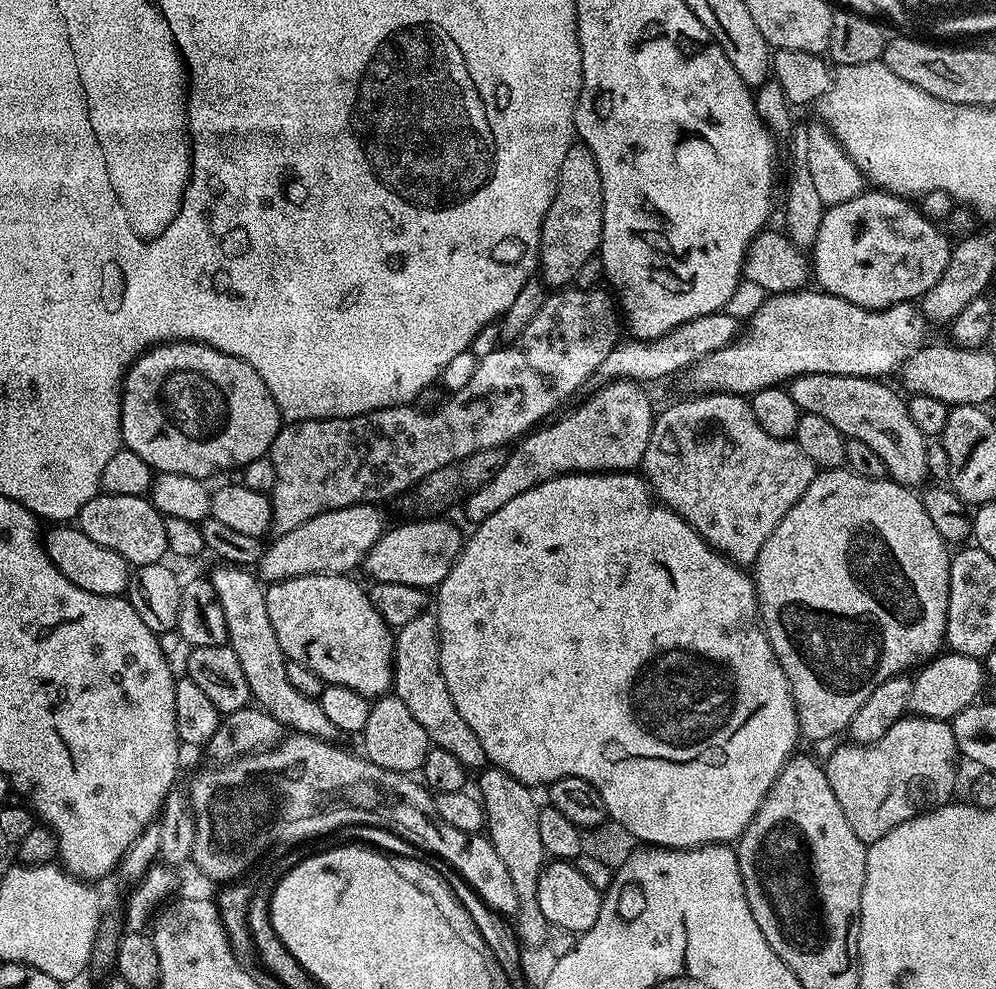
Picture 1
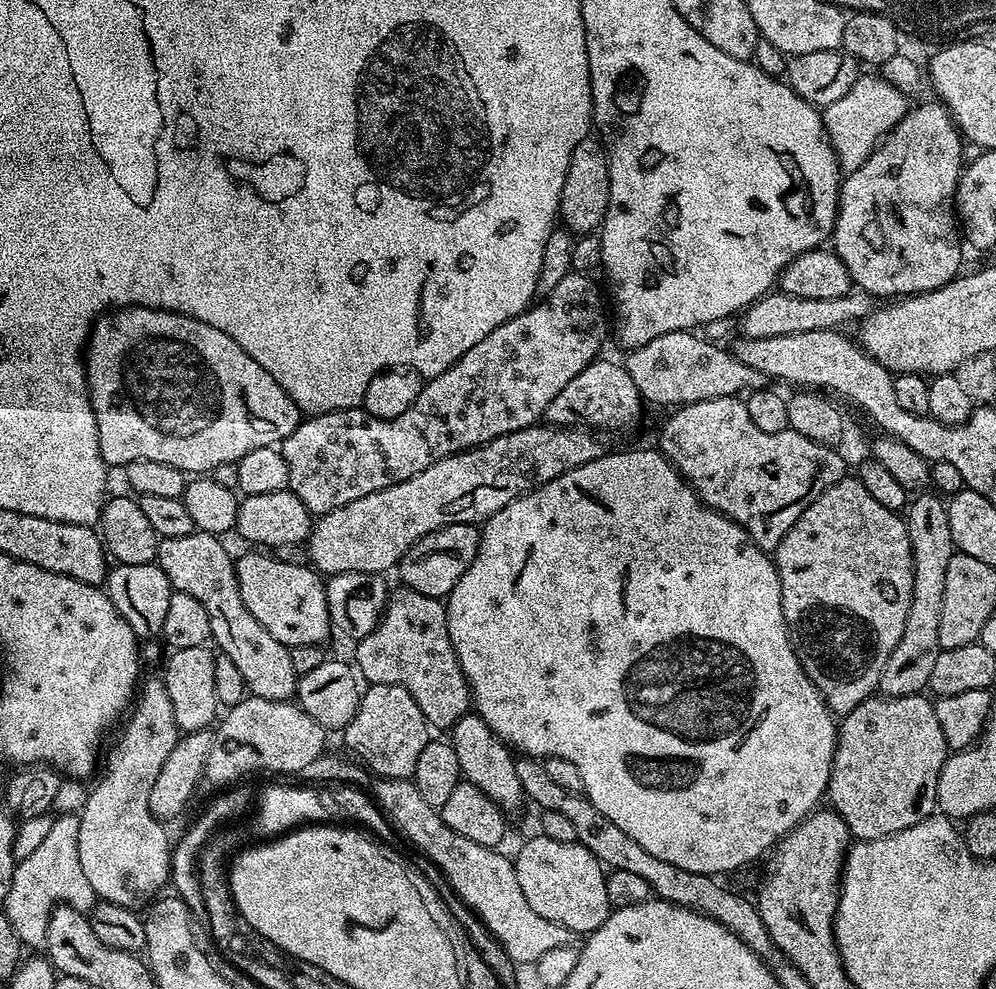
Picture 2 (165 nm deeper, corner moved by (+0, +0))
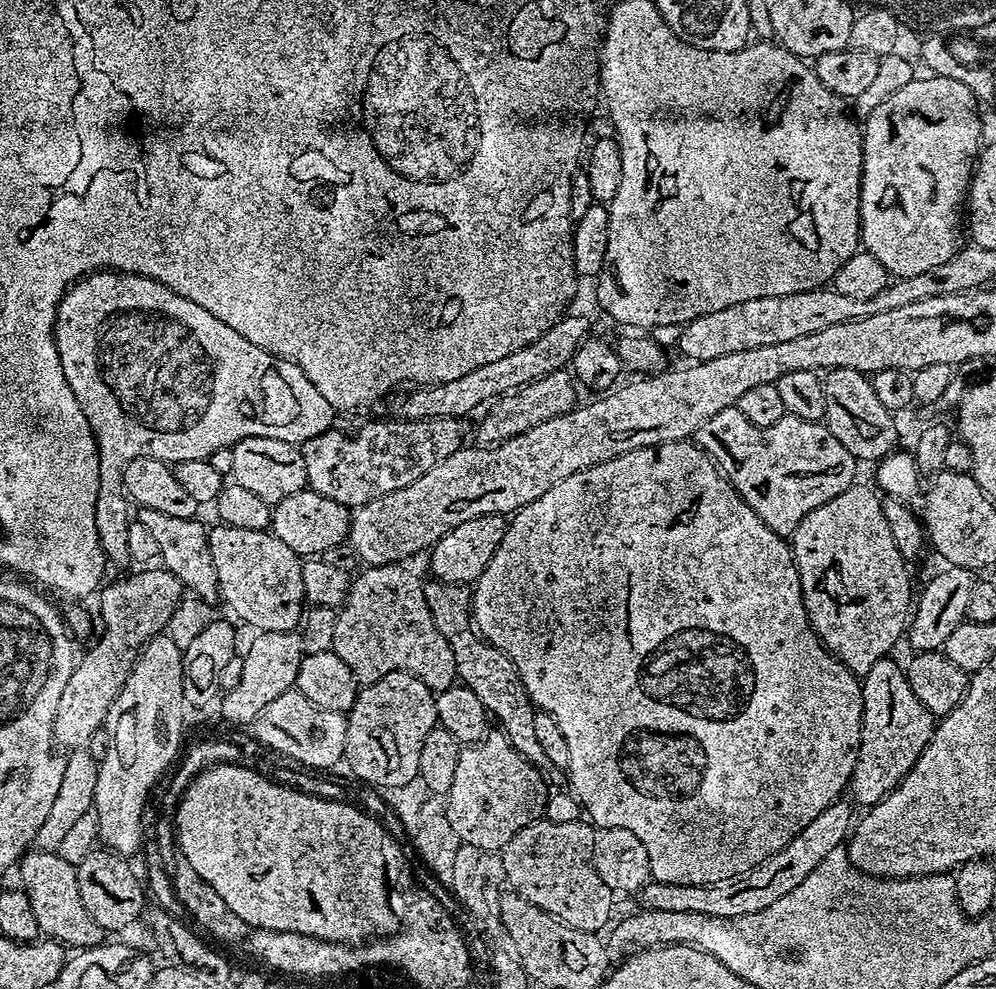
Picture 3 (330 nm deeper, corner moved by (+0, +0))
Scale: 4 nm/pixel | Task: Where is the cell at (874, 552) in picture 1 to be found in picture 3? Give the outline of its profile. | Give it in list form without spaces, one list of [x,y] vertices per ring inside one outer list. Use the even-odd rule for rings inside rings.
[[[853,482],[838,498],[830,498],[830,502],[810,510],[793,530],[790,543],[812,629],[831,656],[836,656],[855,676],[863,678],[874,662],[885,659],[899,640],[901,643],[914,604],[914,588],[912,592],[909,565],[898,554],[886,514],[882,514],[881,497],[860,483]]]

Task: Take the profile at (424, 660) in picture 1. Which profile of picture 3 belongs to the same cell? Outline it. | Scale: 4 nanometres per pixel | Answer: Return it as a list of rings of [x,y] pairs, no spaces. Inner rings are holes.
[[[403,563],[373,564],[365,567],[364,573],[349,583],[348,598],[340,605],[336,614],[332,651],[338,654],[338,658],[342,658],[342,662],[350,668],[350,674],[354,674],[361,685],[378,682],[378,678],[391,672],[405,672],[421,680],[435,694],[457,683],[454,654],[446,638],[438,634],[434,618],[430,618],[430,606],[426,606],[422,580],[404,567],[408,566]]]

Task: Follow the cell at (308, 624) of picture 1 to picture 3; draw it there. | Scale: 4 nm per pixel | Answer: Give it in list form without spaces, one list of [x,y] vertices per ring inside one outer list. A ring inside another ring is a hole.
[[[213,523],[208,528],[208,549],[210,562],[214,562],[214,574],[218,578],[220,587],[218,596],[224,604],[237,616],[235,619],[241,625],[249,624],[261,632],[295,632],[300,627],[301,619],[306,611],[306,601],[302,590],[302,560],[301,557],[281,542],[274,538],[270,530],[242,530],[229,524]]]

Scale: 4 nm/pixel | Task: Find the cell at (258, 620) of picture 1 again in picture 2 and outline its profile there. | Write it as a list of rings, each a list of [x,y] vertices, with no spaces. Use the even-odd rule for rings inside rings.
[[[199,530],[186,534],[186,538],[166,538],[161,540],[160,549],[156,552],[158,567],[166,574],[175,591],[190,594],[190,598],[198,598],[198,602],[206,606],[206,615],[210,617],[212,631],[211,643],[223,656],[230,658],[230,662],[234,662],[236,669],[242,673],[242,678],[246,678],[249,693],[258,698],[291,701],[296,695],[298,677],[294,665],[290,663],[288,647],[278,642],[278,638],[274,638],[270,630],[266,630],[266,626],[262,626],[262,622],[258,622],[258,618],[254,618],[254,614],[246,610],[246,602],[242,602],[242,594],[238,590],[234,556],[224,549],[224,542],[221,537]]]

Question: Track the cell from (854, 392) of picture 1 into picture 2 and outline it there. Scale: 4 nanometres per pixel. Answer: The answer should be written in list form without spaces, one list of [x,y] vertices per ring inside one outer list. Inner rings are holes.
[[[692,330],[662,334],[662,338],[654,338],[654,342],[646,342],[646,346],[631,349],[625,355],[628,357],[623,357],[624,369],[630,374],[634,386],[638,386],[641,401],[683,406],[723,396],[740,396],[741,393],[747,394],[757,388],[765,387],[766,378],[758,370],[750,370],[750,366],[738,362],[727,347],[719,348],[718,345],[711,344],[710,341],[696,335],[700,334]]]

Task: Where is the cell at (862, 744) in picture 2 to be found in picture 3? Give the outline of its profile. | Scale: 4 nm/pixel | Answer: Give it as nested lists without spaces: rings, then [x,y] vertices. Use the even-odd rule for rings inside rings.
[[[892,658],[874,662],[874,666],[870,666],[870,670],[862,678],[860,689],[862,690],[862,730],[858,758],[850,781],[850,796],[852,792],[851,799],[857,805],[860,803],[864,804],[863,806],[871,806],[887,798],[902,782],[902,778],[906,778],[914,762],[918,762],[922,750],[932,737],[934,717],[930,710],[926,710],[926,706],[922,706],[922,702],[918,702],[914,690],[910,690],[907,671],[901,665],[899,668]]]

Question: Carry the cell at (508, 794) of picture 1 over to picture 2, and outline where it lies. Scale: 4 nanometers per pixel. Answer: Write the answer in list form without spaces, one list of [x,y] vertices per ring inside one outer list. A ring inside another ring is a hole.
[[[479,714],[462,717],[450,730],[450,743],[454,754],[458,754],[461,777],[467,783],[478,786],[478,790],[482,790],[482,794],[493,800],[505,814],[519,810],[520,803],[525,803],[526,797],[522,782],[518,782],[517,757],[513,749],[500,740],[494,730],[490,730]]]

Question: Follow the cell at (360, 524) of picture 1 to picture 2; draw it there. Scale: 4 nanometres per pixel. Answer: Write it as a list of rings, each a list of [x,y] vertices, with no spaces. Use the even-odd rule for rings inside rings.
[[[540,427],[523,428],[514,434],[494,438],[477,448],[447,456],[426,466],[422,474],[414,474],[414,478],[406,482],[386,486],[386,490],[366,494],[366,498],[358,498],[358,502],[349,502],[346,506],[338,506],[338,510],[330,510],[313,523],[312,532],[306,541],[311,567],[325,577],[347,572],[387,573],[387,568],[395,569],[401,558],[410,550],[410,546],[426,538],[426,534],[451,524],[479,525],[498,510],[502,510],[502,506],[514,502],[529,489],[541,488],[563,472],[569,472],[596,459],[598,449],[596,440],[592,437],[595,435],[587,427]]]

